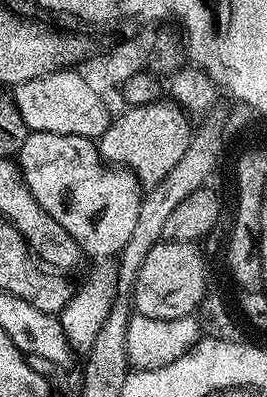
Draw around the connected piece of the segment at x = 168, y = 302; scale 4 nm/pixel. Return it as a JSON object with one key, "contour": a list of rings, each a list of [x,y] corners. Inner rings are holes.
{"contour":[[[163,240],[155,244],[152,252],[144,256],[144,264],[140,264],[138,269],[132,295],[133,309],[156,320],[191,317],[208,293],[206,266],[202,263],[202,258],[204,259],[203,251],[192,242]]]}

